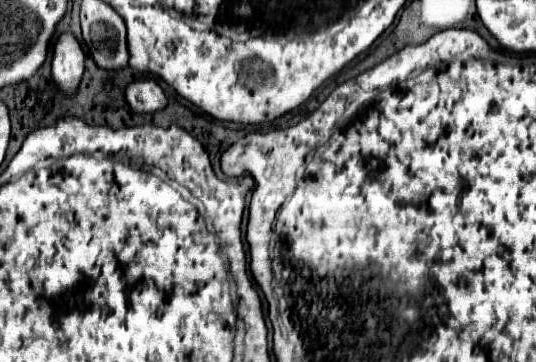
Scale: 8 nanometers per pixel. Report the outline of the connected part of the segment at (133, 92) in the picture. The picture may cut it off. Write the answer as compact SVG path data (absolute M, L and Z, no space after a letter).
M137 80L129 84L125 96L133 112L157 112L167 106L167 98L161 86L153 80Z

